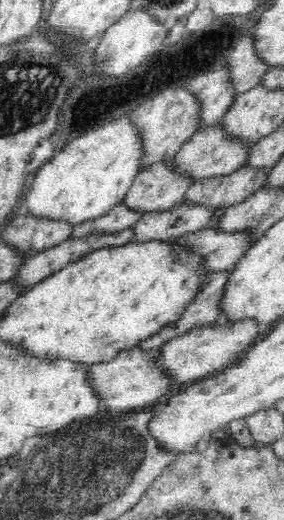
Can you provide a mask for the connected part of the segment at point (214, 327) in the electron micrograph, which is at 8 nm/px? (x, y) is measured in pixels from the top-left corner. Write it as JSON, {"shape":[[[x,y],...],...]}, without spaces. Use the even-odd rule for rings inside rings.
{"shape":[[[254,316],[199,324],[189,328],[185,334],[173,338],[169,344],[165,344],[162,347],[160,363],[164,368],[168,368],[179,382],[191,383],[238,360],[245,353],[245,348],[257,343],[266,332],[265,324]]]}

